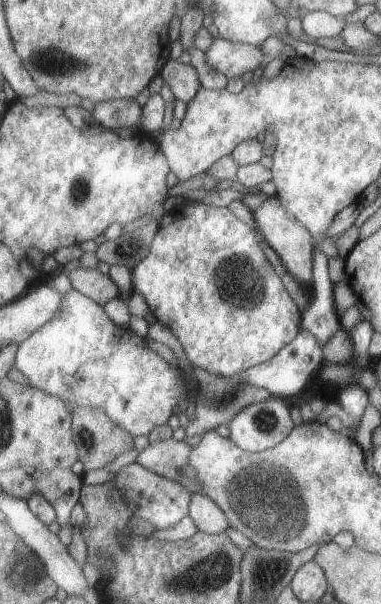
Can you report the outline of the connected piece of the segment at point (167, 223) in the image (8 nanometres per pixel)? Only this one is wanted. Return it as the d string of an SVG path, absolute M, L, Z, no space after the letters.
M201 202L194 205L181 203L176 208L165 212L161 219L159 230L151 243L149 254L135 268L132 269L134 291L139 293L147 303L151 313L159 322L167 325L181 342L188 359L195 368L203 369L209 374L224 376L231 378L239 373L245 372L254 366L270 361L280 350L284 349L299 334L302 326L302 318L300 310L297 308L295 301L289 296L285 290L283 281L279 275L275 273L271 263L267 260L263 253L259 241L261 235L252 230L244 221L237 218L229 207L215 207L213 205L205 205Z

